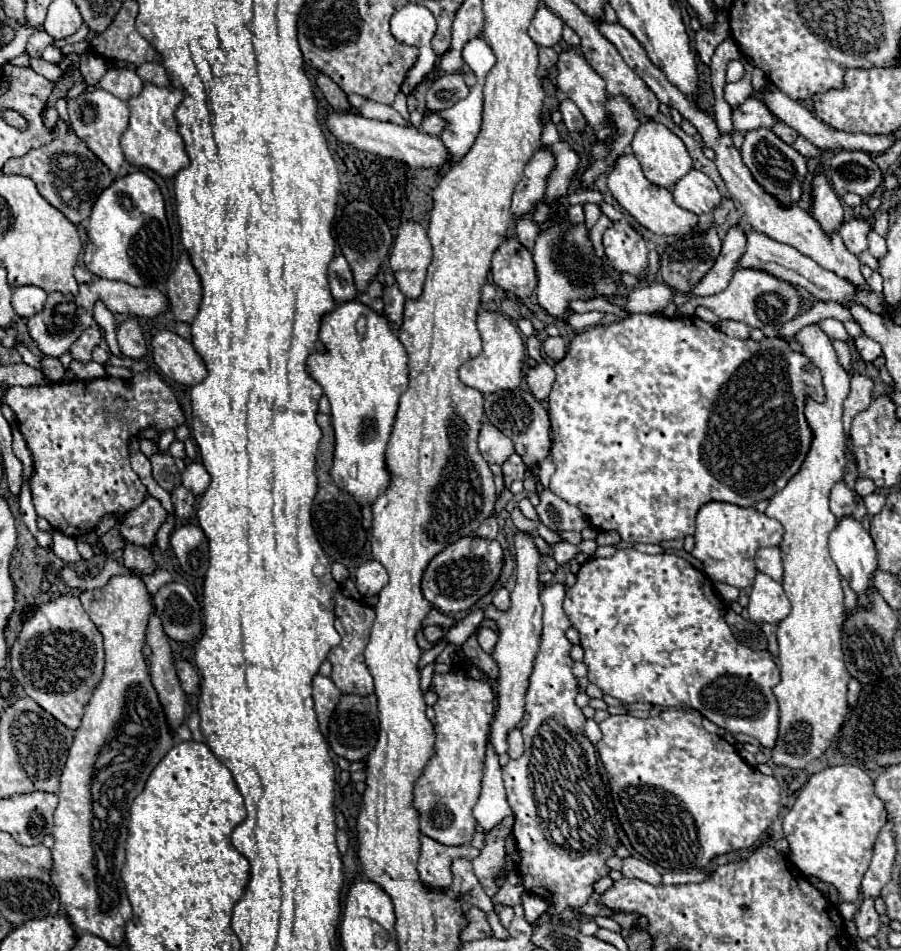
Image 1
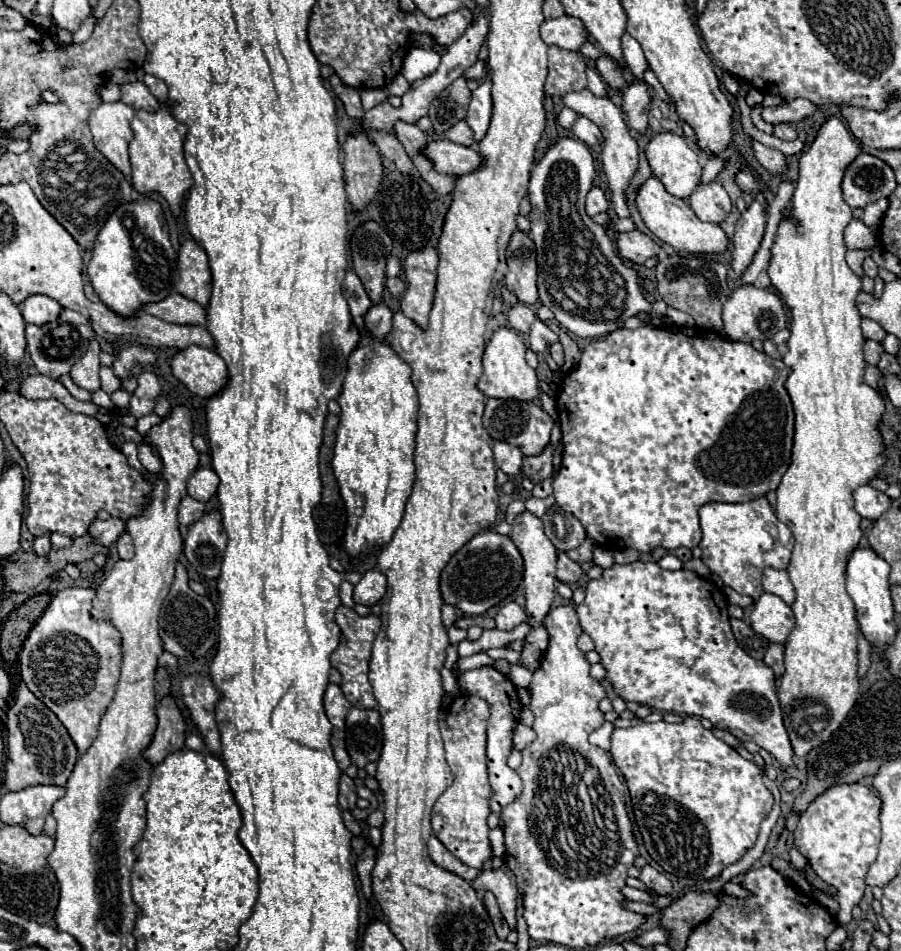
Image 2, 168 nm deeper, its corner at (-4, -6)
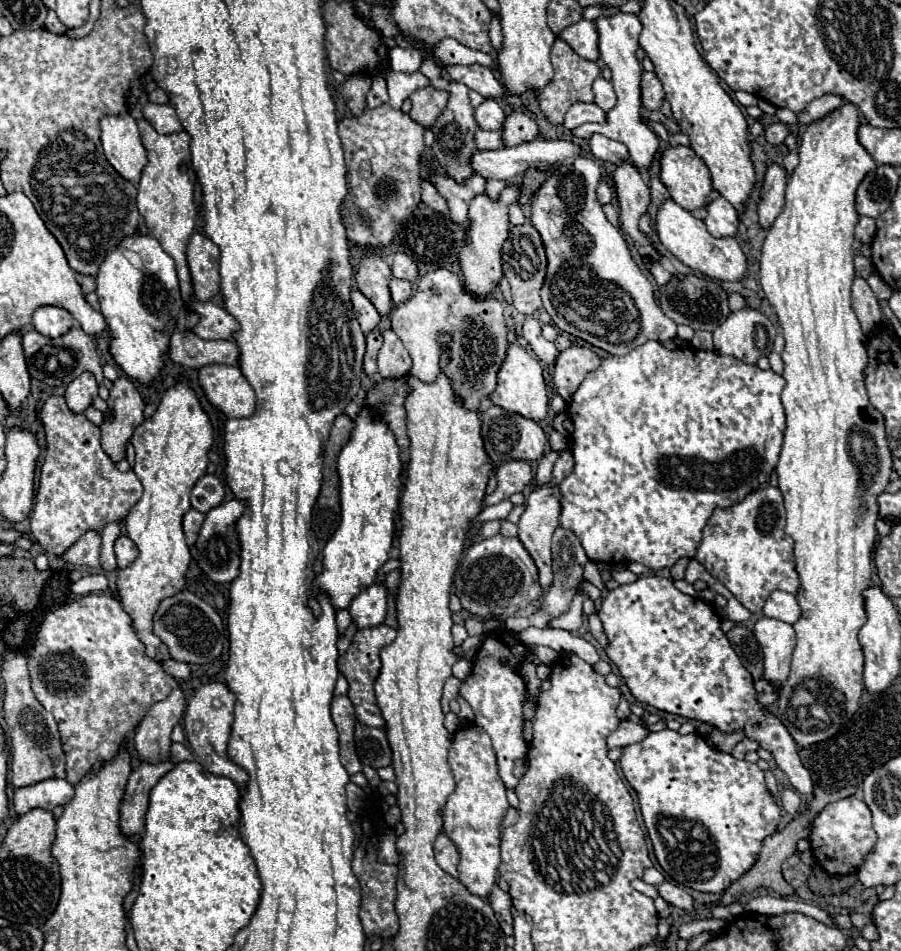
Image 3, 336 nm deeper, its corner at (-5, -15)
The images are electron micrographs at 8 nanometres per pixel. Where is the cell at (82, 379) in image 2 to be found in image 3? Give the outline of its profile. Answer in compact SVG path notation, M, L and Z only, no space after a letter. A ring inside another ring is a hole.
M83 372L81 376L77 376L65 390L65 400L67 400L67 406L75 412L75 414L81 414L89 404L91 400L97 396L97 380L91 372Z

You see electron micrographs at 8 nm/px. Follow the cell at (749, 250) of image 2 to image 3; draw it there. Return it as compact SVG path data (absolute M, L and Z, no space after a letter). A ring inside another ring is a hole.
M771 164L765 172L763 188L757 202L757 214L759 214L759 226L769 228L777 214L783 208L785 202L785 186L787 186L787 174L781 166Z

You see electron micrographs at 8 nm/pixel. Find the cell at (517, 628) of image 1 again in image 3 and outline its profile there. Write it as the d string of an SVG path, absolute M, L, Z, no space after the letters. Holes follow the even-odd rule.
M545 484L541 488L535 488L527 500L525 512L519 520L519 540L525 546L525 550L531 554L535 566L539 568L539 584L541 588L549 588L549 584L553 584L553 570L551 570L551 536L555 532L555 528L559 526L559 490L553 488L551 484Z

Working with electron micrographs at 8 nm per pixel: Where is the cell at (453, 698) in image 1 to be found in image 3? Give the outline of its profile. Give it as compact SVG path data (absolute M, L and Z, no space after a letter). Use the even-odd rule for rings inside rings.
M479 724L461 726L457 730L449 750L449 766L453 770L457 788L441 810L443 834L449 836L459 852L457 870L461 884L471 894L489 896L497 878L497 868L501 864L499 822L505 816L509 804L505 798L505 786L497 774L497 762L489 734Z

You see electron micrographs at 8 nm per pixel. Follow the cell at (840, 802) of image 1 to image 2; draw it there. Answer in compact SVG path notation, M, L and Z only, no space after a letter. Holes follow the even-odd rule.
M862 783L836 785L816 797L810 807L800 815L794 831L794 845L810 861L818 877L838 889L838 923L846 925L852 921L852 907L860 903L864 895L864 877L868 863L878 855L880 845L880 797Z

